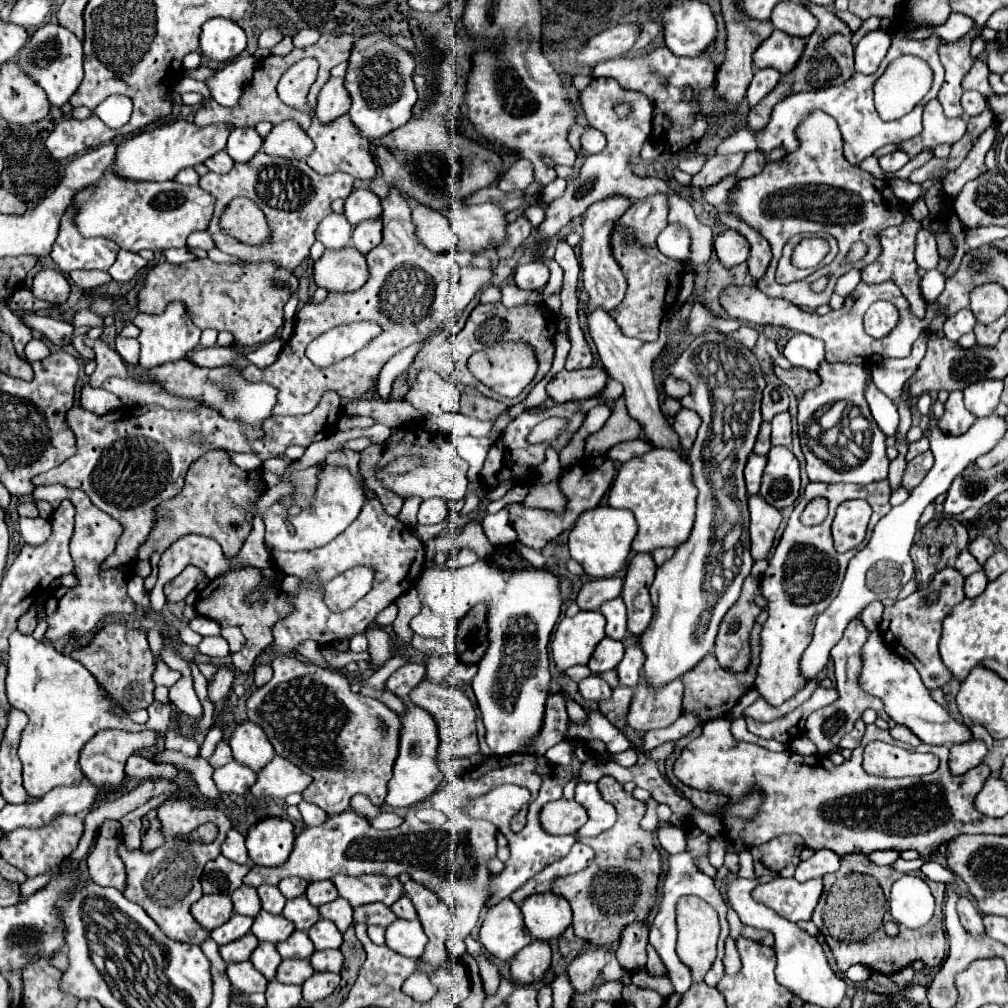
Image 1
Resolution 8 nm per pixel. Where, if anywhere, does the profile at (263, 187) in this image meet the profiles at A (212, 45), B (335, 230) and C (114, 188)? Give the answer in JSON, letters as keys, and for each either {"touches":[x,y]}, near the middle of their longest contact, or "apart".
{"A":"apart","B":{"touches":[319,223]},"C":{"touches":[215,203]}}

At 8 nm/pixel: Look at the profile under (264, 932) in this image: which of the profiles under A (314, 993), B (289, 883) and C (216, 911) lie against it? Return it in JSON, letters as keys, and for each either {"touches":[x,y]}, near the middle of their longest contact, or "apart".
{"A":"apart","B":"apart","C":"apart"}

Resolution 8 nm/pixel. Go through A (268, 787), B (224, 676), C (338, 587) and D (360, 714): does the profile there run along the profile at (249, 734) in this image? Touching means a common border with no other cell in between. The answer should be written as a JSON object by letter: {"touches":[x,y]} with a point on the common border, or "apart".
{"A":{"touches":[267,763]},"B":"apart","C":"apart","D":{"touches":[264,734]}}

